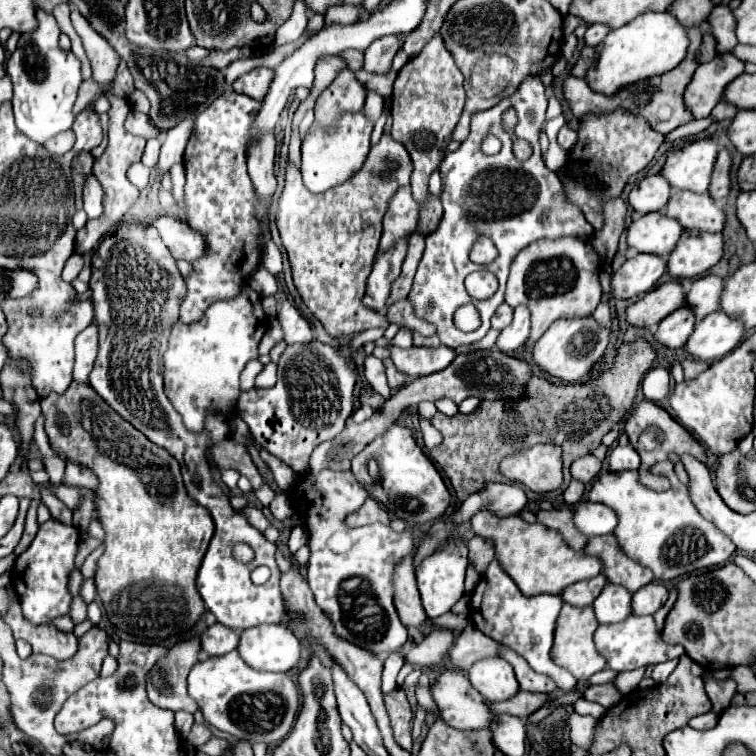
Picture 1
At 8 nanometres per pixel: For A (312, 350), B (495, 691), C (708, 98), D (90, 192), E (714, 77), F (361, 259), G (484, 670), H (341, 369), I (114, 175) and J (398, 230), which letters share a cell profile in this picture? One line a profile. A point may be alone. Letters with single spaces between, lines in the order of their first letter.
A H
B G
C E
D
F
I
J

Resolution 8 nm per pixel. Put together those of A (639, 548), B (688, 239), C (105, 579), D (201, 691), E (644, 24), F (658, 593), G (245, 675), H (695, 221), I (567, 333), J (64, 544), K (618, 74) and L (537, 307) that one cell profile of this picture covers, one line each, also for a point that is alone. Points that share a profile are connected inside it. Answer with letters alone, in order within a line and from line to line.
A
B
C
D G
E K
F
H
I
J
L

